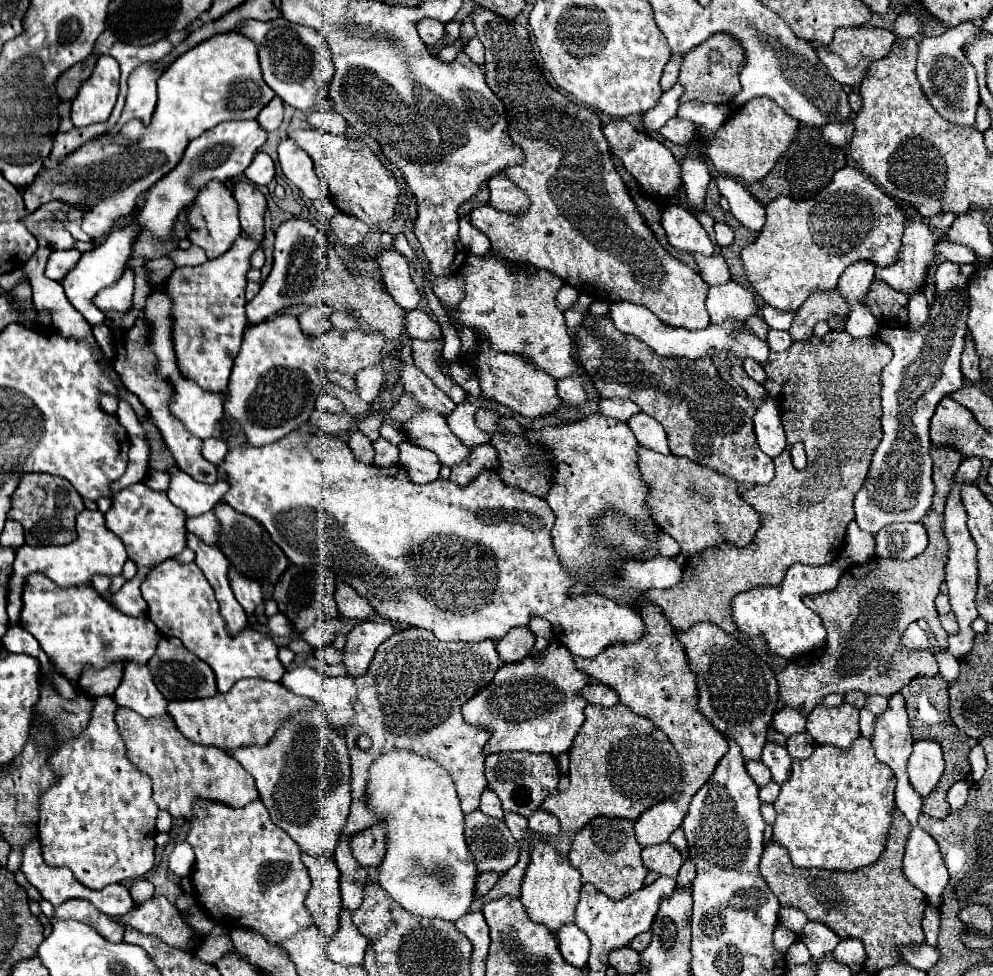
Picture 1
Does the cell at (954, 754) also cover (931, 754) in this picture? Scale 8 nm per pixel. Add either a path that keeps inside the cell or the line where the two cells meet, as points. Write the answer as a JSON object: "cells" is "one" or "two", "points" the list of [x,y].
{"cells":"two","points":[[914,742],[920,740],[936,741],[937,743],[941,744],[943,753]]}

